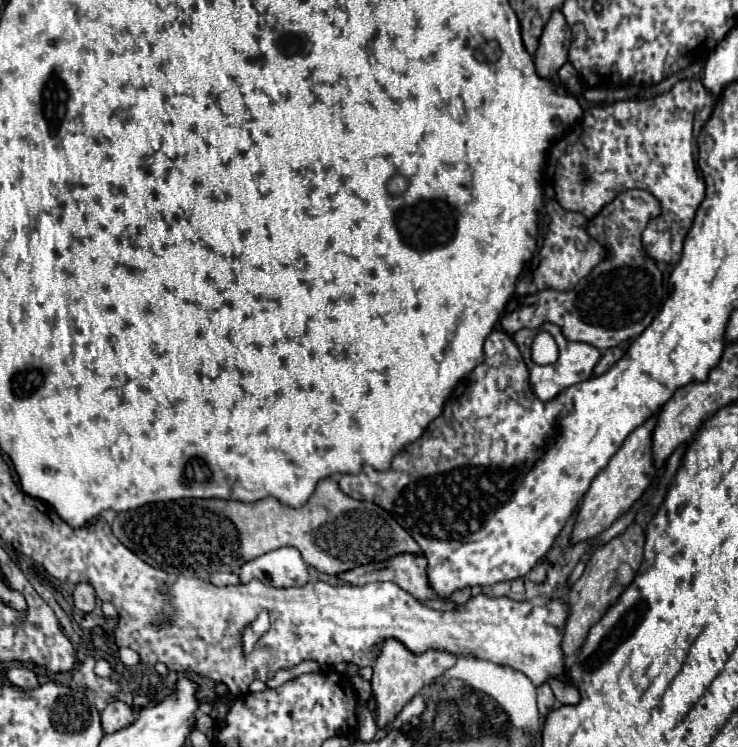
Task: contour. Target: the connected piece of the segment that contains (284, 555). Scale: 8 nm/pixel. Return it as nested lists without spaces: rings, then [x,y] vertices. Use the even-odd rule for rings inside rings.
[[[277,548],[273,552],[267,552],[255,560],[249,560],[241,572],[239,578],[243,584],[251,582],[253,578],[261,580],[267,586],[275,588],[291,588],[291,586],[305,586],[309,578],[309,568],[305,560],[301,558],[301,552],[297,548]]]

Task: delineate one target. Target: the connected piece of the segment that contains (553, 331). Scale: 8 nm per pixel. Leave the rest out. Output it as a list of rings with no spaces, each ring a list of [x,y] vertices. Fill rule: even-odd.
[[[545,322],[543,326],[539,326],[539,328],[535,328],[535,330],[519,330],[519,332],[513,334],[513,340],[515,340],[515,344],[519,346],[519,350],[521,350],[521,354],[523,354],[523,360],[525,360],[525,364],[527,364],[527,368],[529,368],[533,392],[535,392],[535,396],[537,396],[539,400],[543,400],[543,402],[553,400],[557,394],[561,394],[561,392],[567,390],[569,386],[587,380],[587,378],[593,374],[593,368],[595,368],[595,364],[597,364],[599,358],[601,358],[601,352],[599,352],[595,346],[589,346],[589,344],[583,344],[583,342],[569,342],[569,340],[563,336],[563,330],[561,330],[557,324],[553,324],[553,322]],[[539,330],[549,332],[549,334],[555,338],[557,346],[559,346],[559,358],[557,358],[555,364],[537,366],[537,364],[531,360],[531,342],[533,342],[533,338],[539,334]]]

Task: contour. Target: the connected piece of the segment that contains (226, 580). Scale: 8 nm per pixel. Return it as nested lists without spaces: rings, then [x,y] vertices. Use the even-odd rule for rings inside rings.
[[[213,572],[211,574],[211,584],[215,586],[229,586],[229,584],[237,584],[239,578],[235,574],[221,574],[221,572]]]

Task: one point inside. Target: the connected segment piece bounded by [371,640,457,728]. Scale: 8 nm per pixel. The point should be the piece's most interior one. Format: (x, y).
(398, 675)

